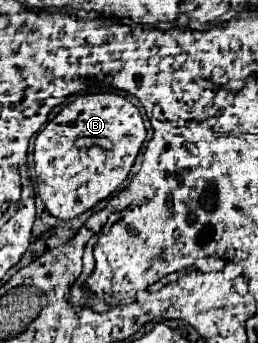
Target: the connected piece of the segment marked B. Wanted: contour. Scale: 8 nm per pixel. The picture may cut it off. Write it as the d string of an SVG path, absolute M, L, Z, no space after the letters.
M118 93L78 95L72 103L68 103L52 121L44 125L44 129L38 133L34 141L38 193L50 215L68 221L92 209L102 199L110 197L128 177L136 161L136 155L142 149L144 139L146 139L146 127L140 111L126 97Z

